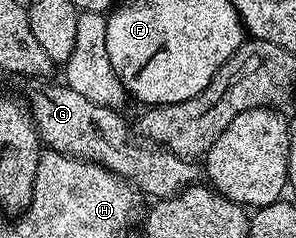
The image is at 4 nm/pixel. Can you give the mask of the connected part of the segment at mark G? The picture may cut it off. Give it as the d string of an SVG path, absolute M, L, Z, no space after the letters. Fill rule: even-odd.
M43 83L40 89L35 89L31 93L31 97L29 96L29 108L31 111L31 117L35 120L35 126L37 127L37 131L39 132L40 142L50 152L53 153L63 153L66 157L77 157L81 161L93 161L95 164L100 165L101 167L105 167L111 173L115 173L119 177L123 178L123 180L128 181L130 185L134 185L136 190L140 194L146 195L148 198L151 196L151 199L162 199L165 197L172 197L173 195L177 195L182 189L186 189L189 185L194 185L196 182L200 180L201 177L201 169L197 166L198 164L192 163L188 158L178 157L177 155L173 155L168 151L168 149L164 149L162 147L156 147L150 143L139 143L143 145L134 145L133 142L127 138L127 125L123 122L123 113L117 109L110 109L109 107L105 107L104 105L98 105L97 103L93 103L93 99L85 99L85 95L77 95L77 91L73 91L68 87L66 83L59 83L59 85L47 85L51 83Z

